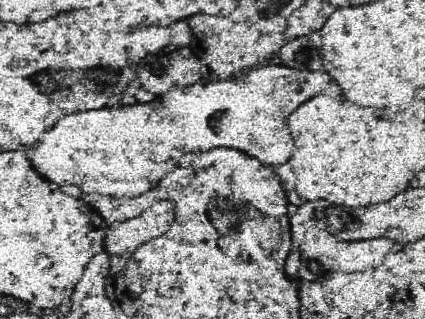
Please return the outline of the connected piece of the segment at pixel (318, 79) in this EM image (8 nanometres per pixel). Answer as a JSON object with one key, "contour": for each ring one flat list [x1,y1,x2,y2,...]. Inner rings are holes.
{"contour":[[257,64,229,78,203,79,189,86,175,86,167,94,155,96,149,104,137,102,133,106,69,114,43,136,31,162,49,182,57,186,71,184,77,186,85,196,105,196,115,200,145,194,161,182,161,178,183,154,203,154,213,146,229,146,249,154,251,158,257,158,269,168,279,168,291,160,295,150,287,120,303,102,315,96,343,100,343,90,325,70,293,72,291,68,279,64]]}

